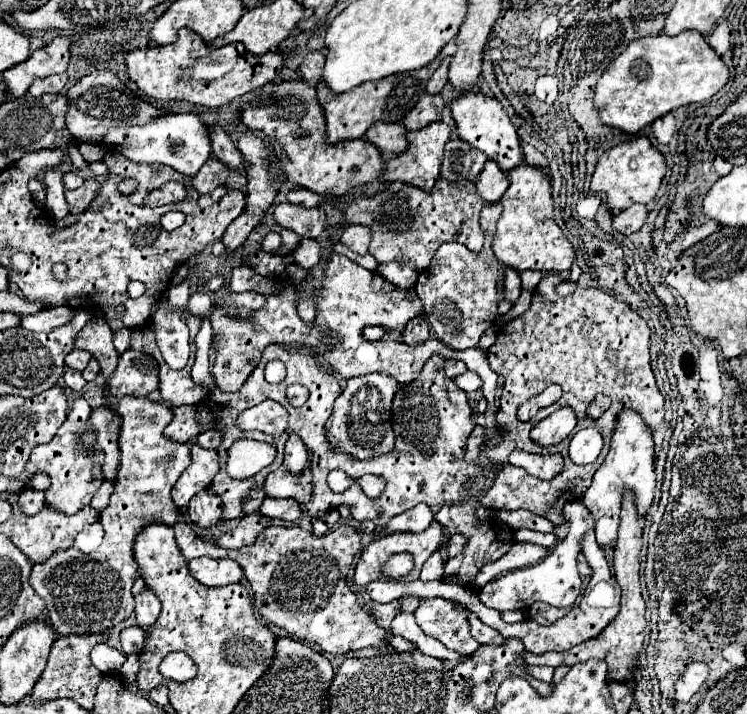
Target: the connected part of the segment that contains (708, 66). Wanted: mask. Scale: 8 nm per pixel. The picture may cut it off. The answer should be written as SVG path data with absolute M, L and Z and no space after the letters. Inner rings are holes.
M682 31L676 37L662 33L634 39L628 45L628 51L610 63L596 85L594 105L606 125L634 135L682 105L708 101L728 83L728 79L728 67L698 31Z

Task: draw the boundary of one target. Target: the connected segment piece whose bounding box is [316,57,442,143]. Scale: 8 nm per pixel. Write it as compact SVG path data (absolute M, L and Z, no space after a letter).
M436 57L432 63L428 63L422 69L398 73L392 77L384 77L380 81L366 81L366 83L362 83L362 85L346 91L346 93L334 93L330 87L326 87L324 81L320 81L316 85L316 89L318 89L320 105L324 107L324 113L326 113L328 143L360 139L360 137L364 137L366 129L370 129L380 119L392 121L392 123L402 123L404 115L410 113L410 109L426 93L426 83L432 77L432 73L438 69L440 63L442 63L442 59Z

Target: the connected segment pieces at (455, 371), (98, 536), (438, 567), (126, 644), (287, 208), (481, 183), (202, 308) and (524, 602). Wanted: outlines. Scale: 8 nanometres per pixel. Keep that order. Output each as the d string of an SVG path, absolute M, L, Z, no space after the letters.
M446 359L446 375L450 377L450 379L454 379L454 377L458 377L458 375L462 375L462 373L466 373L468 369L466 369L466 365L462 363L462 361L456 361L456 359Z
M96 521L92 523L90 527L86 527L86 531L80 531L78 537L74 539L74 547L78 547L80 551L96 551L102 543L102 537L104 537L104 529L102 529L102 523Z
M432 553L430 559L424 563L422 567L422 575L420 579L422 581L434 581L434 579L442 579L444 577L444 561L440 557L440 553Z
M126 627L122 629L120 633L120 639L122 639L122 651L126 655L130 653L140 653L142 647L144 647L144 639L146 639L146 631L142 627Z
M280 203L274 207L274 219L284 229L290 229L300 237L310 237L310 239L318 239L326 229L326 213L320 207L308 209L300 205Z
M496 161L486 163L486 167L476 179L476 189L478 189L478 195L482 195L486 203L500 201L502 193L508 189L508 179Z
M196 291L196 293L192 293L190 299L188 299L188 311L190 311L192 315L196 315L196 317L204 315L210 307L212 307L212 299L210 299L208 293Z
M566 521L570 525L570 533L564 541L560 541L548 557L544 557L536 567L524 567L510 571L494 581L490 581L486 587L480 589L480 601L486 607L494 607L496 611L514 611L514 609L526 609L536 601L554 605L554 607L572 607L578 593L580 593L580 575L576 569L576 557L582 551L582 537L586 531L594 529L592 521Z

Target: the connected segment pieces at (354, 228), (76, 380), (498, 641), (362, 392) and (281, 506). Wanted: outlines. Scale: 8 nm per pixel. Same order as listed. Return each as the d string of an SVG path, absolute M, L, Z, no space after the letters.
M348 225L340 237L340 243L344 243L346 247L350 247L354 253L358 255L366 255L368 253L368 245L372 239L372 231L368 227L362 225Z
M66 369L66 373L64 373L64 383L66 383L72 391L80 391L80 389L86 385L82 373L78 373L78 371L74 371L74 369Z
M472 612L467 613L468 625L470 628L470 635L478 641L478 643L486 643L486 645L504 645L504 639L488 625L484 625L482 621L476 619L476 615Z
M370 373L348 379L346 389L334 403L334 411L326 421L326 437L332 449L348 453L358 461L372 459L394 451L394 429L392 429L392 399L398 391L398 383L386 375Z
M266 497L260 515L270 517L270 519L282 519L282 521L298 521L302 515L302 507L294 499L276 499L276 497Z

